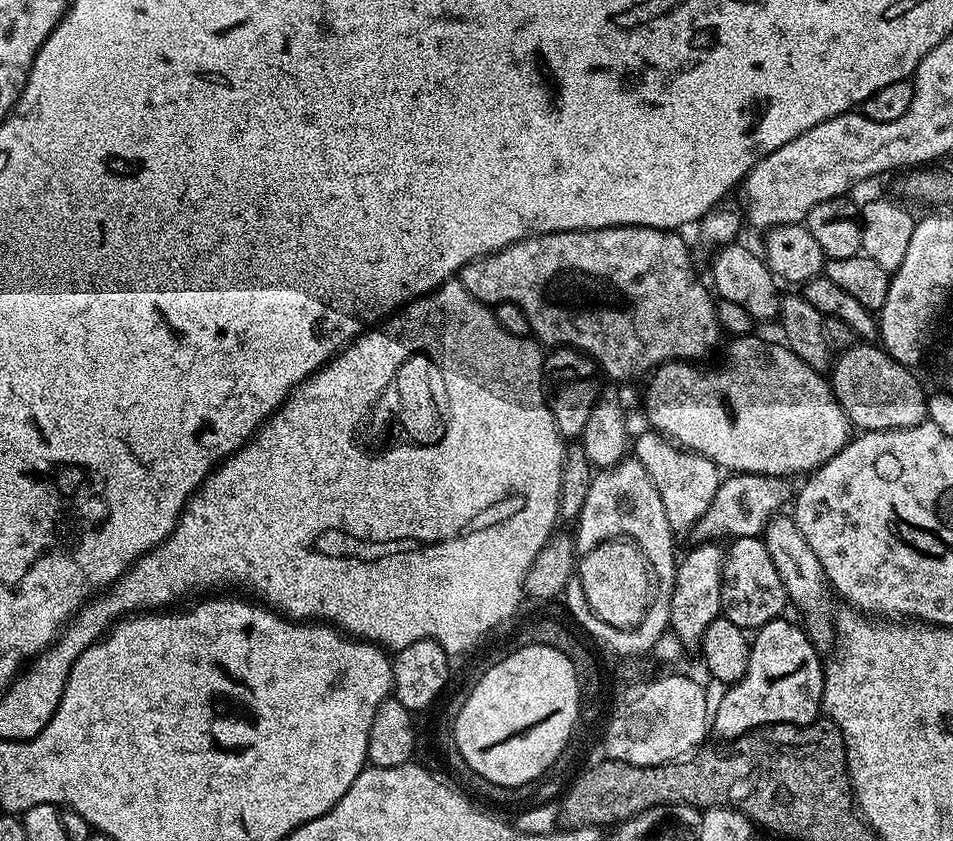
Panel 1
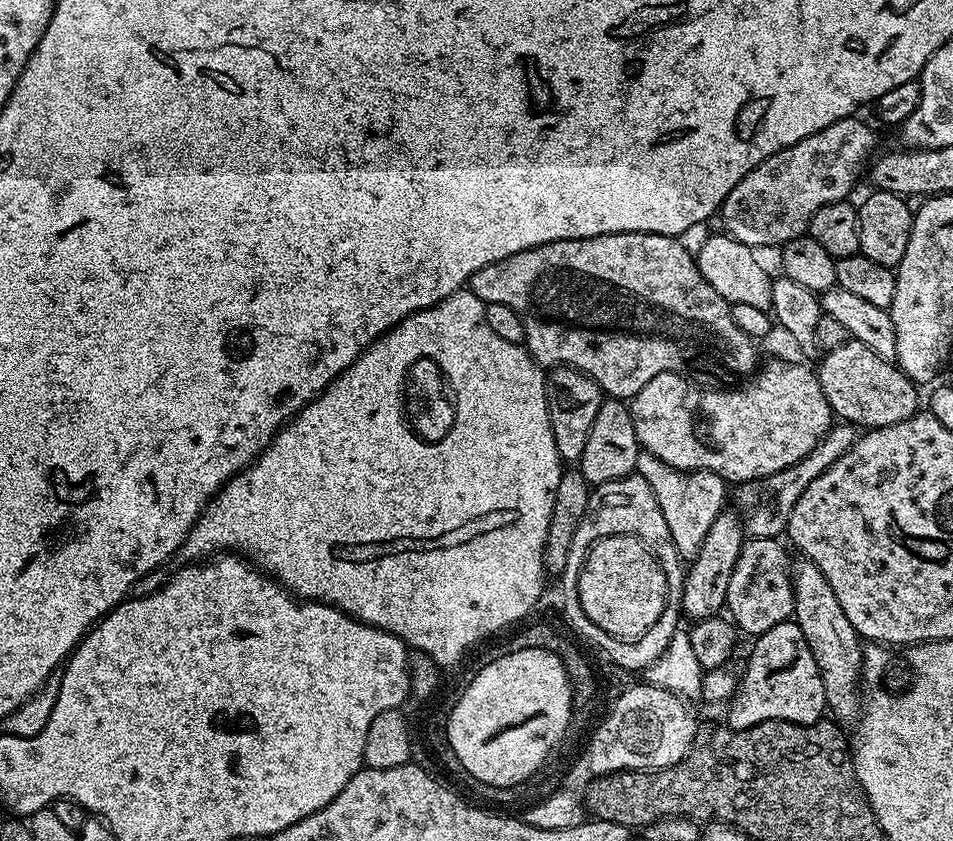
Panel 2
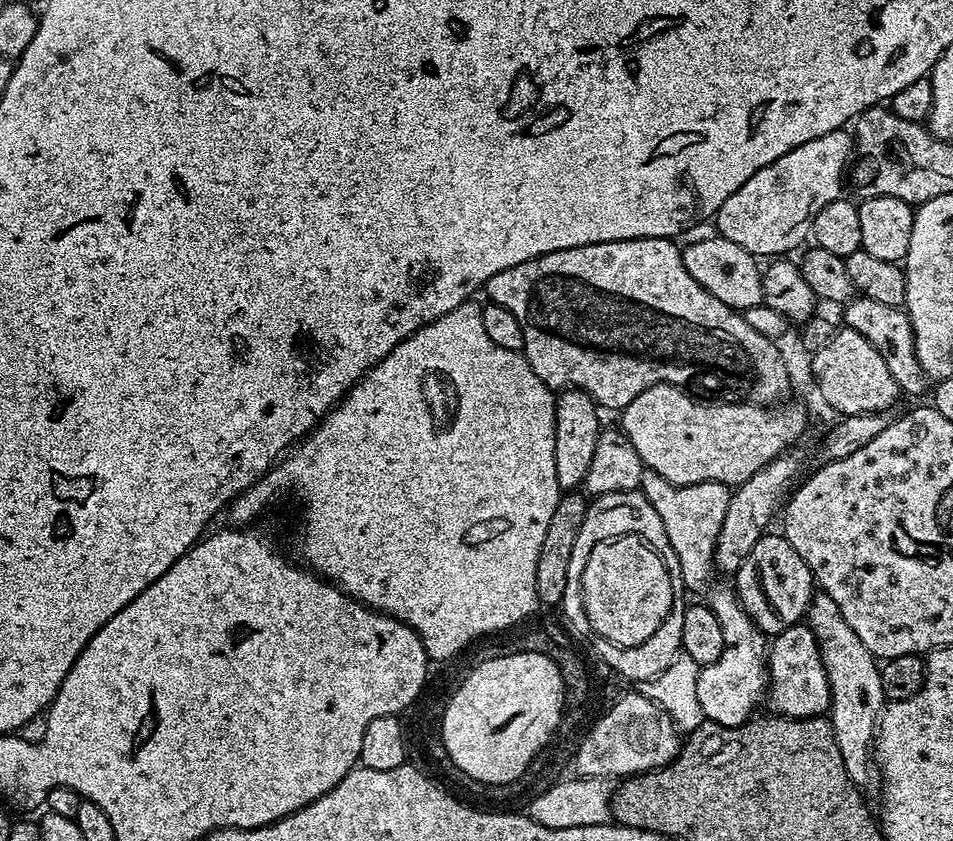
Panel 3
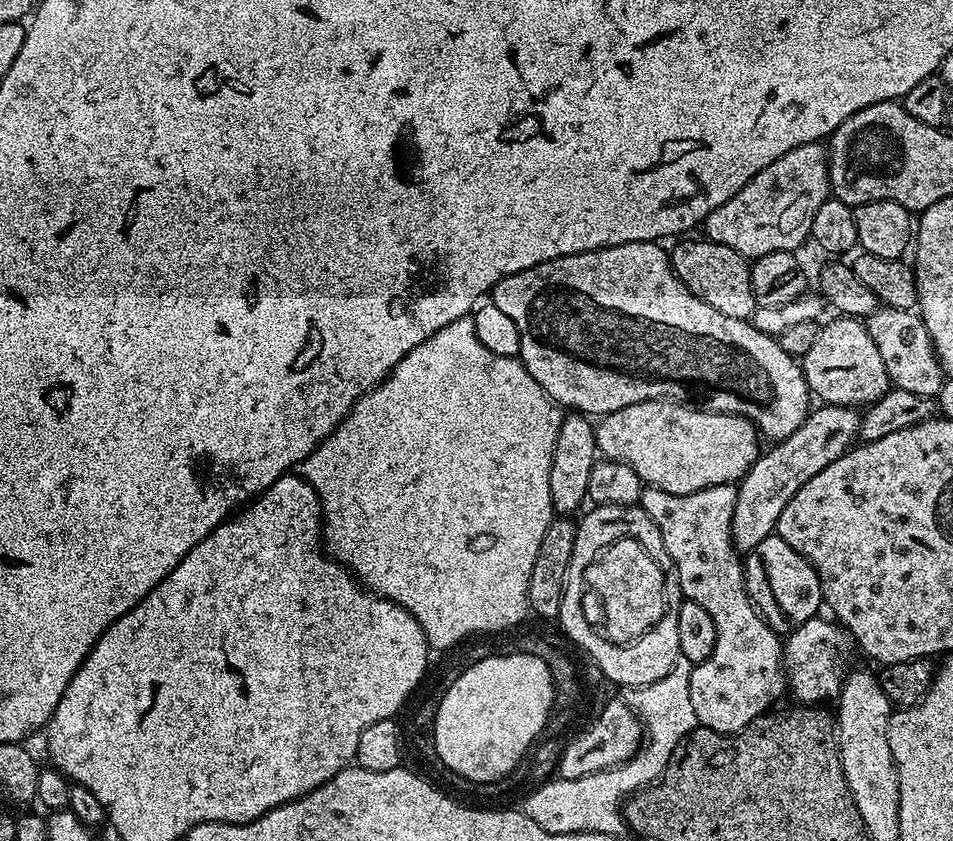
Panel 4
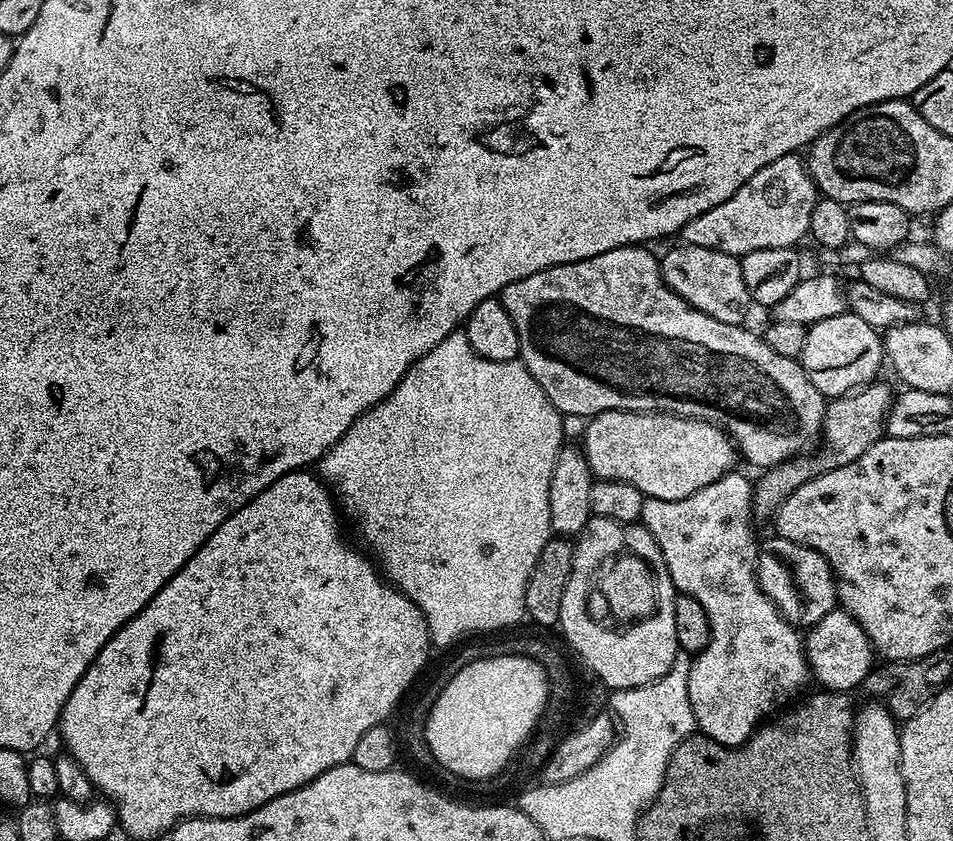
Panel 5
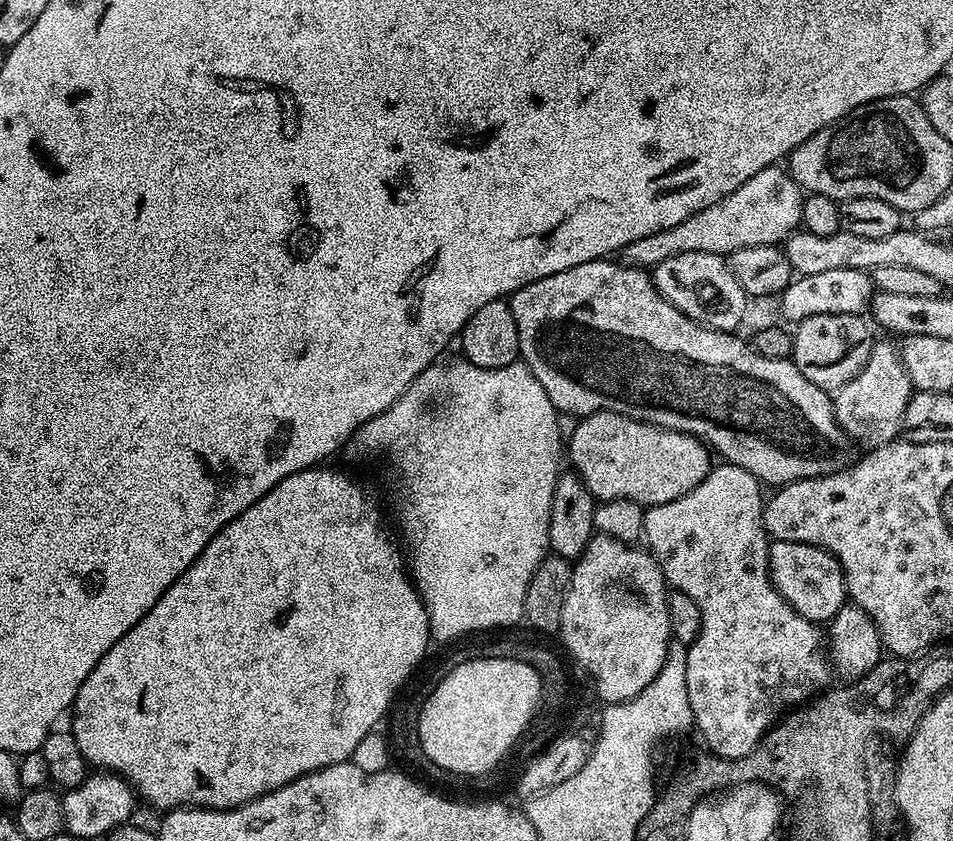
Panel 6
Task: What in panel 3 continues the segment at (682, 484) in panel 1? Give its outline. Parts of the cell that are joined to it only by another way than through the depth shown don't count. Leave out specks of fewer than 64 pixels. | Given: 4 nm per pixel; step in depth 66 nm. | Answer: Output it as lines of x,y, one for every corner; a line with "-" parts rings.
645,470
640,479
639,491
658,510
662,526
666,526
666,538
674,546
678,566
682,570
682,582
689,593
700,592
712,580
718,530
722,530
722,518
726,518
726,506
732,492
729,485
718,482
698,482
690,486
678,486
666,482
662,474

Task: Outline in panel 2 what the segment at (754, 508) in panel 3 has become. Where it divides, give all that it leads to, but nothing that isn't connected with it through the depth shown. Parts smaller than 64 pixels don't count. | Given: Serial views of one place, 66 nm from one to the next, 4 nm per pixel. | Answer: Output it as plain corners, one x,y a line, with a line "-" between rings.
722,511
718,518
714,518
714,526
706,530
706,538
698,554
691,557
687,565
680,607
687,619
689,616
689,621
705,620
717,615
725,607
726,586
730,586
730,574
734,574
734,566
740,557
740,548
746,539
741,517
735,511
731,511

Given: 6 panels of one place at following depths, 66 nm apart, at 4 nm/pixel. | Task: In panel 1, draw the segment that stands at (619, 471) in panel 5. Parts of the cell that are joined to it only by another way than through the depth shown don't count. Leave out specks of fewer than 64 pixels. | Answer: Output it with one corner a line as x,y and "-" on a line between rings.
749,334
747,336
737,336
731,343
732,345
728,348
728,361
721,368
712,368
707,372
706,369
697,367
692,362
670,360
667,364
661,364
659,368
651,373
650,379
652,381
649,382
648,393
644,396
644,412
648,415
649,422
652,423
649,425
655,431
671,440
677,448
683,448
685,451
696,452
699,456
710,458
710,462
714,462
716,467
721,470
727,470
732,474
753,472
759,476
786,476
792,478
795,477
795,472
811,474
848,445
854,427
851,421
848,420
847,414
843,412
842,406
836,401
831,383
821,373
815,372
810,366
806,366
806,362
802,362
802,358
798,358
798,354
790,351
787,344
783,342
767,344
766,341
759,340
756,334

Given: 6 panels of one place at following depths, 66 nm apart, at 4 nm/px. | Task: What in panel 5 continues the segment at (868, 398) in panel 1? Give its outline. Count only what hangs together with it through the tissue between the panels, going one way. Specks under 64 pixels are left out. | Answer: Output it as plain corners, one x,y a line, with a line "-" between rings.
849,312
809,325
806,343
798,357
807,377
826,398
847,395
851,390
873,383
885,361
883,339
877,329

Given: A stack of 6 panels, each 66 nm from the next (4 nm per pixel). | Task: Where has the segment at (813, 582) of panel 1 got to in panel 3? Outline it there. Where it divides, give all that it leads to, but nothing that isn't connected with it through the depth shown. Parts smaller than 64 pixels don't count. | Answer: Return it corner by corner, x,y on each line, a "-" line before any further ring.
817,591
813,595
806,613
808,629
814,634
816,645
820,647
822,666
826,670
826,678
830,686
830,719
838,750
842,754
842,762
846,766
846,774
861,790
869,790
881,779
882,773
874,759
874,741
878,731
881,712
886,707
884,700
885,677
877,657
862,646
858,634
850,630
846,618
834,606
834,598

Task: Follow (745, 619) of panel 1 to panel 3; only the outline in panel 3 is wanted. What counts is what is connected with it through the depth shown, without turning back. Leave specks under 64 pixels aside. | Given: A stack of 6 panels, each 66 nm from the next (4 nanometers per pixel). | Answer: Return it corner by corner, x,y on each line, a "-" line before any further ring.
783,534
772,535
760,536
758,542
754,542
754,550
746,554
739,570
734,573
734,591
740,599
740,605
768,638
801,623
814,595
812,571
806,566
806,562
802,562
798,550
790,546

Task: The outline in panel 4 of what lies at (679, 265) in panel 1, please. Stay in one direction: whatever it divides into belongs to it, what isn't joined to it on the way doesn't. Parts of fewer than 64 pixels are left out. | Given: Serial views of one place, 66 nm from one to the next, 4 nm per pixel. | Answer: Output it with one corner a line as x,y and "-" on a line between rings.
635,240
582,254
570,254
562,258
554,258
550,262
542,262
538,266
530,266
530,270
518,270
518,274
510,274
493,286
490,302
498,306
498,310
503,310
508,317
514,318
514,326
518,326
520,335
518,358
526,366
534,382
538,382
538,386
542,386
544,393
552,399
552,403
561,409
575,410
592,418
608,416
614,410
634,406
634,402
667,398
677,402
687,402
697,408
703,408
706,412
729,412
735,416
744,416
756,428
757,433
768,442
779,442
790,438
803,426
810,411
810,403
808,404
810,391
797,357
786,354
777,337
762,334
762,330
754,327
751,320
729,318
727,314
714,310
714,306
702,302
702,298
695,296
674,274
669,253
665,249
663,252
660,247
659,243
651,240

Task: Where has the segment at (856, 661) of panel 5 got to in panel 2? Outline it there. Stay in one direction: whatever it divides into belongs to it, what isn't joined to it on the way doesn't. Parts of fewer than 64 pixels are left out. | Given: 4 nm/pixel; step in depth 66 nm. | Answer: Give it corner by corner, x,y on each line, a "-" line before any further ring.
791,619
783,620
778,626
766,630
766,634
755,637
752,653
748,656
748,665
744,668
744,676
739,679
738,687
731,700
727,701
729,728
746,730
755,724
767,720
785,720
795,724
812,724
821,719
826,712
826,694
822,686
822,674
818,670
818,662
814,662
814,654
810,646
806,646
806,638
802,630

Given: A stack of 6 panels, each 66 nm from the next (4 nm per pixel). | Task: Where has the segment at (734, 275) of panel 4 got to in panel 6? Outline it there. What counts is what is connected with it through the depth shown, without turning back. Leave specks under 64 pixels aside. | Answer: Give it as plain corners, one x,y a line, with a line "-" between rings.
687,252
674,254
674,258
666,258
666,262
658,262
651,269
650,275
658,294
670,302
686,318
704,324
719,332
736,332
748,312
750,297
742,290
738,278
734,278
732,267
725,257
718,254
702,254

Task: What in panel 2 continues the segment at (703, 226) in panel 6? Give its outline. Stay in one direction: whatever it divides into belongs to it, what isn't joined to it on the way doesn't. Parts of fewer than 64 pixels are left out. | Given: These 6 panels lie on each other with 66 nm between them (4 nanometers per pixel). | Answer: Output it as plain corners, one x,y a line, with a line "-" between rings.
860,118
834,122
826,126
826,130
818,130
818,134
802,138
802,142
791,144
789,148
782,149
775,156
767,156
758,167
750,170
750,174
746,174
746,178
742,178
742,182
738,182
734,190
730,190
719,210
719,219
724,219
723,231
753,250
768,248
771,244
783,246
807,233
814,214
818,214
822,206
839,200
848,200
852,187
855,186
860,171
863,168
865,171
873,155
872,147
876,144
876,136
872,133
871,126
856,119

